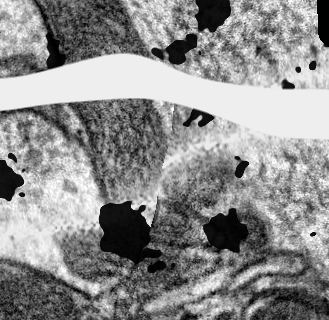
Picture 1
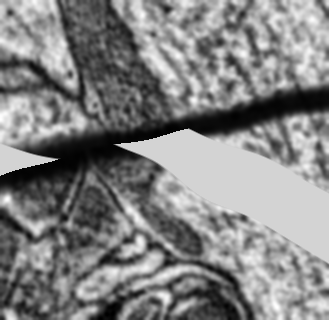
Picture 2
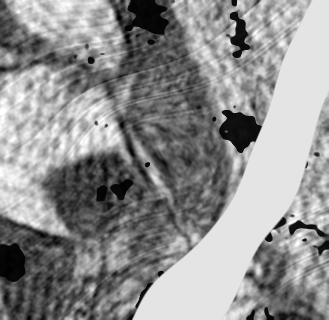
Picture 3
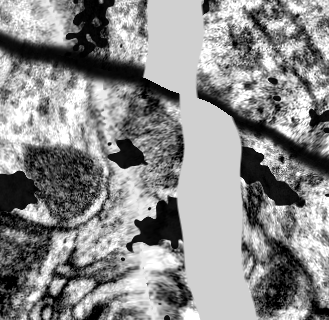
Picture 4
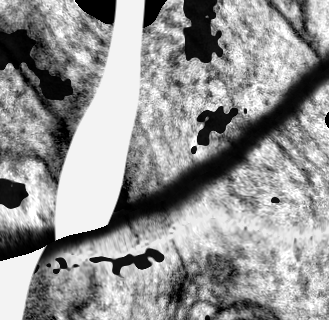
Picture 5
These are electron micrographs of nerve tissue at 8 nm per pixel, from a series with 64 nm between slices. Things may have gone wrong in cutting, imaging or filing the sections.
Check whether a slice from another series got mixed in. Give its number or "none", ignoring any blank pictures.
none

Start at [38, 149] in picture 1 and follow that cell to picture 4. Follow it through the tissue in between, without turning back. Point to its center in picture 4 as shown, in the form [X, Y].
[33, 139]

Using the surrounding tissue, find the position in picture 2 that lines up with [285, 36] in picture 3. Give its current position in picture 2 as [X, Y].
[273, 56]

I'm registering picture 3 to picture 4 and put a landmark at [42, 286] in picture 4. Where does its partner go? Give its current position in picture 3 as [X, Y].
[75, 291]

